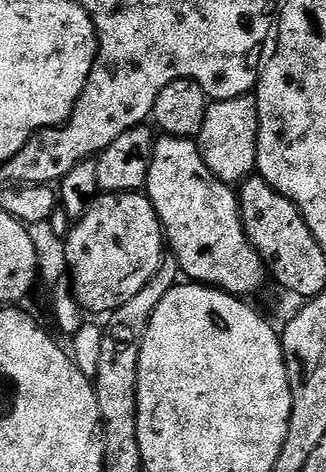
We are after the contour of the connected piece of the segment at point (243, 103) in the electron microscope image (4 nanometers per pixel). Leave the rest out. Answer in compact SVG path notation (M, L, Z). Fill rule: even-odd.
M252 94L239 98L214 100L204 115L203 129L197 136L197 144L204 163L213 175L225 183L235 185L244 182L255 170L258 153L258 107Z

